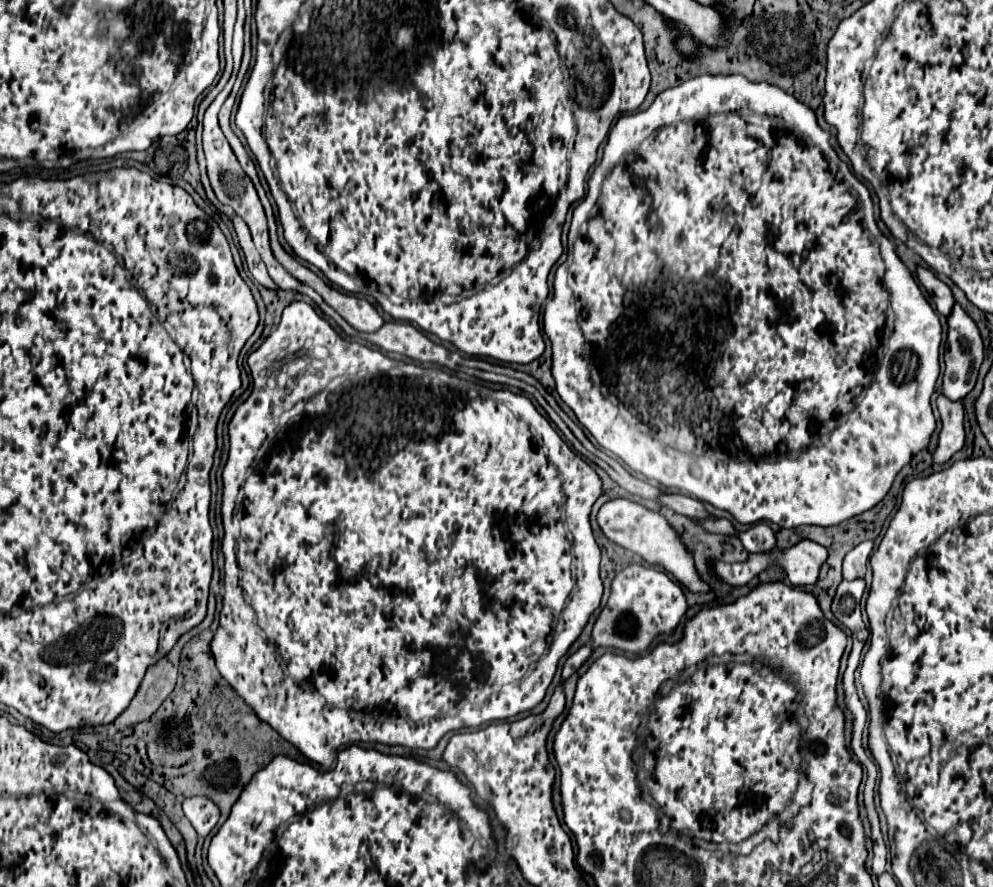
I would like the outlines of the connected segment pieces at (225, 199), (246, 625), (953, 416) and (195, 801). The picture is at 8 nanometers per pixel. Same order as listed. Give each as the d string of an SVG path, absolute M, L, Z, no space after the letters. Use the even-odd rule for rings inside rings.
M235 78L227 82L227 86L209 104L209 108L205 110L205 116L203 116L203 152L205 152L205 160L207 160L207 176L209 176L209 182L211 182L211 188L213 188L215 196L217 196L217 200L221 204L229 204L235 210L235 214L239 214L245 220L245 224L249 226L251 236L253 236L253 242L255 242L255 246L257 246L257 250L259 250L259 254L261 254L261 258L263 258L263 262L265 262L265 266L267 266L269 276L273 278L273 282L281 290L299 290L301 288L301 282L299 280L293 280L293 276L289 276L285 272L285 268L281 268L281 264L277 264L277 260L273 260L273 254L271 254L271 248L269 248L269 234L267 234L267 220L265 220L263 206L261 206L261 202L257 198L257 192L255 192L249 176L239 166L239 162L237 162L231 146L227 144L227 138L223 136L223 132L221 132L221 128L217 124L219 108L223 106L225 98L229 96L233 82L235 82Z
M291 302L283 310L279 326L253 354L249 354L247 364L253 376L253 390L229 422L231 448L223 468L221 520L225 530L225 594L223 608L219 612L219 628L211 640L211 652L221 676L261 720L265 720L285 740L295 744L323 770L331 769L341 748L355 742L401 744L413 750L429 750L435 748L441 736L451 730L477 728L491 720L507 720L521 712L533 710L545 698L559 658L569 650L593 610L601 604L601 552L595 552L597 542L589 524L591 506L599 498L601 486L599 476L590 464L571 450L553 430L549 420L535 410L529 398L511 394L508 389L491 390L487 386L449 376L439 368L403 364L363 344L347 342L305 302ZM301 354L307 356L309 364L307 376L303 376L307 380L297 376L299 380L295 378L293 384L281 388L277 380L283 366ZM315 360L319 362L317 372L311 370L311 362ZM313 374L319 376L319 382L311 380ZM317 396L319 428L309 424L313 426L311 436L303 436L307 432L303 430L303 414L313 414ZM233 540L237 540L237 552L233 548ZM245 592L251 604L245 604Z
M945 396L937 398L937 408L941 414L941 432L937 440L937 448L933 450L933 462L945 464L955 452L963 448L965 430L963 430L963 404L945 400Z
M205 796L185 798L183 800L183 814L193 824L193 828L197 830L197 834L201 838L205 838L219 820L219 808L211 800L205 800Z

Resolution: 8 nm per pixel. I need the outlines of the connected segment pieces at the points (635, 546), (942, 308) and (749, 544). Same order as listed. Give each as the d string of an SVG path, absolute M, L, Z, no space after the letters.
M613 498L613 500L609 500L609 502L605 502L601 506L601 510L597 514L597 522L599 522L603 534L611 542L615 542L615 544L639 554L649 564L659 564L659 566L667 568L667 572L671 572L691 592L707 592L709 590L709 586L705 582L701 582L697 572L695 572L693 556L685 550L683 542L679 540L675 530L667 524L667 520L661 514L651 512L651 510L643 508L641 504L631 502L627 498Z
M917 268L917 276L919 276L919 282L923 284L923 288L931 294L937 310L943 316L949 316L953 310L953 304L955 304L951 288L945 282L941 282L929 268Z
M753 524L749 530L741 532L739 538L747 552L769 552L773 548L773 530L767 524Z

